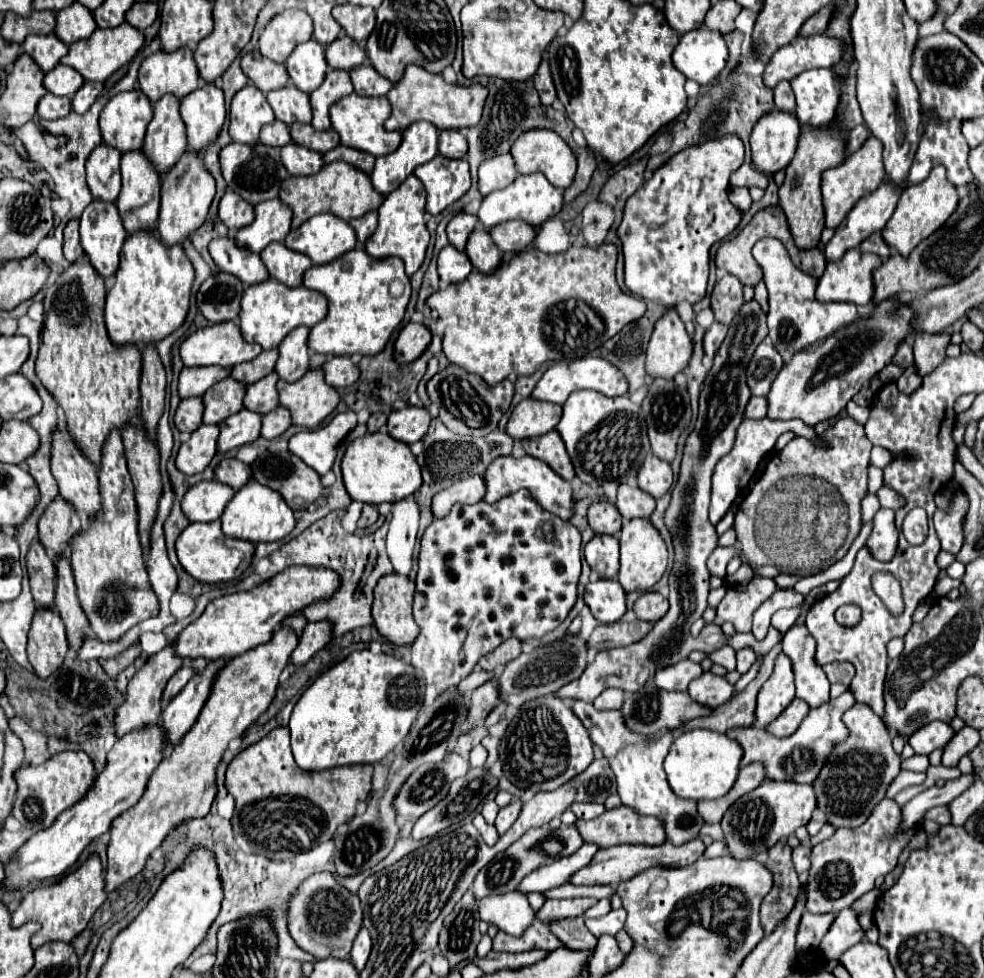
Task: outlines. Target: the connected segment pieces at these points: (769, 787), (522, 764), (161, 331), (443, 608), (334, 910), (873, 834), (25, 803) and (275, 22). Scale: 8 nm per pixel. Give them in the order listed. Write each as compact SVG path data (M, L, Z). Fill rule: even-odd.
M766 781L754 791L740 797L722 817L722 831L724 831L724 843L728 847L728 853L742 861L756 855L756 851L770 849L780 839L786 839L792 835L798 827L806 825L812 817L812 811L816 809L816 795L812 785L798 785L792 781Z
M544 695L526 701L514 719L508 723L504 737L500 739L500 763L504 775L520 789L552 791L578 773L582 773L594 759L594 743L582 721L574 715L570 705L556 697Z
M136 231L122 247L116 283L106 295L106 327L114 345L154 345L174 333L186 321L194 267L180 245L164 247L156 233Z
M516 491L508 497L502 497L500 501L488 505L484 501L474 503L474 505L454 505L450 513L442 519L436 519L430 523L430 527L422 535L422 547L420 547L420 557L418 557L418 577L416 577L416 595L414 595L414 621L420 627L420 635L412 645L412 665L416 673L424 679L426 685L434 685L438 693L444 693L446 689L454 689L460 685L462 679L466 679L472 669L476 667L478 659L484 657L486 653L494 651L502 641L510 637L518 637L520 641L524 639L540 639L552 629L556 629L570 609L576 603L576 587L578 587L578 577L580 577L580 533L570 521L564 521L548 511L544 511L528 491Z
M330 871L310 875L306 881L300 883L296 893L288 901L288 933L298 947L312 953L316 959L346 959L360 927L362 905L358 895L350 893L344 885L340 885L334 873ZM316 901L322 903L316 907Z
M884 799L868 817L868 821L856 829L836 829L836 833L818 843L812 849L812 867L806 883L806 909L810 913L838 913L850 907L864 893L874 889L874 881L880 875L888 875L896 863L900 851L906 847L914 829L908 833L896 833L900 821L900 805L892 799Z
M64 751L40 765L18 769L16 781L18 781L18 793L12 815L22 823L22 827L32 831L42 831L48 829L64 809L76 805L90 791L90 787L96 781L96 771L86 753Z
M286 9L270 19L260 35L258 49L264 57L284 63L298 43L312 37L312 21L308 13L300 9Z

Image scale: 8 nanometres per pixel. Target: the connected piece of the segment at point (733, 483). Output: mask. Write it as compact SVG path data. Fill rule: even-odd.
M744 419L736 431L736 443L732 447L732 451L728 455L724 455L712 475L712 501L710 501L710 521L716 525L724 513L730 509L730 505L734 503L734 499L738 497L738 493L750 483L760 459L774 449L776 439L786 433L786 431L794 431L800 437L806 437L810 441L816 439L816 431L814 427L806 425L800 419L790 419L790 421L782 421L782 419Z

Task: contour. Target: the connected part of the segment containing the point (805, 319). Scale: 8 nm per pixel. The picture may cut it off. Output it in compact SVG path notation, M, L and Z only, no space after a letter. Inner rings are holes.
M762 239L754 245L754 259L762 267L764 283L768 289L768 337L772 345L784 353L784 351L802 351L818 341L824 341L828 335L832 335L836 329L842 329L850 325L854 319L858 319L856 305L850 303L820 303L814 297L816 291L816 279L808 273L802 273L786 253L784 245L774 239Z

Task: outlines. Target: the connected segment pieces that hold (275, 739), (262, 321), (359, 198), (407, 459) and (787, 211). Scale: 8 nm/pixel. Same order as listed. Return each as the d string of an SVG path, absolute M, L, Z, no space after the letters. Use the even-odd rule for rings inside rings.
M288 727L272 729L264 739L246 747L226 769L226 791L236 801L236 811L232 825L242 833L254 847L264 851L310 851L312 847L334 837L336 827L354 817L356 807L370 793L372 765L344 765L322 773L302 771L290 751L290 731Z
M268 279L258 285L250 285L242 295L240 327L248 343L258 343L262 349L276 349L282 339L296 327L314 327L328 313L328 301L322 293L310 291L304 285L290 289L276 279Z
M334 161L330 165L324 165L322 171L316 175L288 177L282 183L280 199L292 209L292 213L294 213L292 229L296 229L298 225L302 225L304 221L308 221L312 215L316 215L320 211L330 211L330 213L346 219L346 221L362 217L368 211L376 211L382 205L384 195L380 195L372 187L372 181L366 173L354 169L352 165L346 165L344 161Z
M384 431L366 433L348 445L342 459L342 475L346 491L354 501L362 503L384 503L384 501L402 501L408 495L414 495L422 485L420 467L410 447L402 441L396 441Z
M804 129L800 133L798 149L790 165L786 167L786 179L780 187L780 201L778 205L782 207L790 233L794 237L794 243L802 249L812 249L820 243L820 233L824 229L824 205L822 205L822 193L820 193L820 177L826 169L836 167L844 161L842 153L844 143L844 133L834 131L834 129Z

